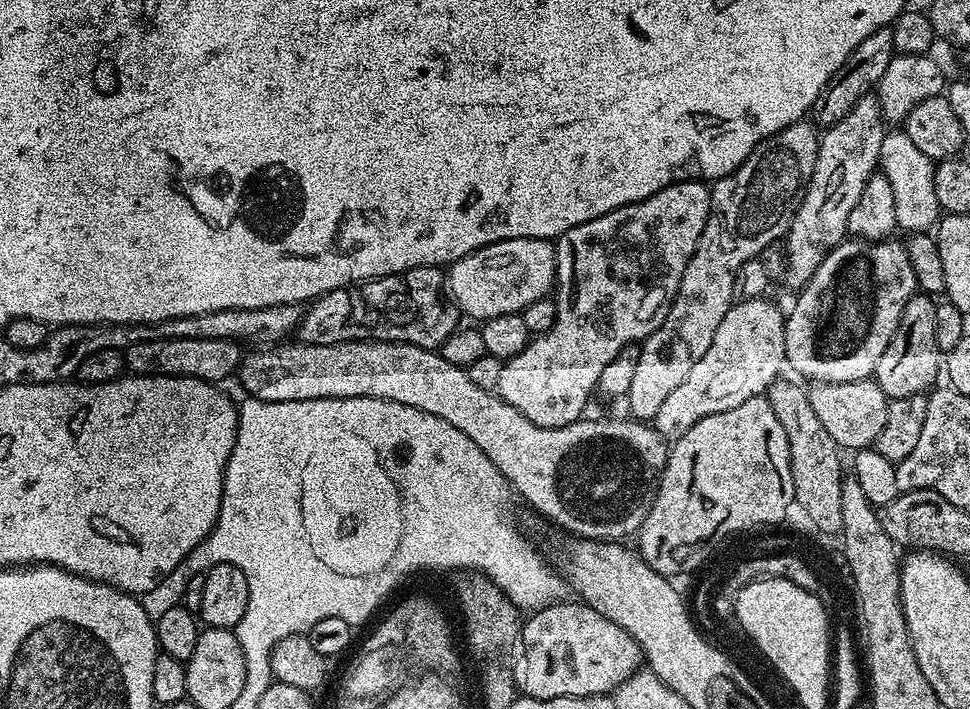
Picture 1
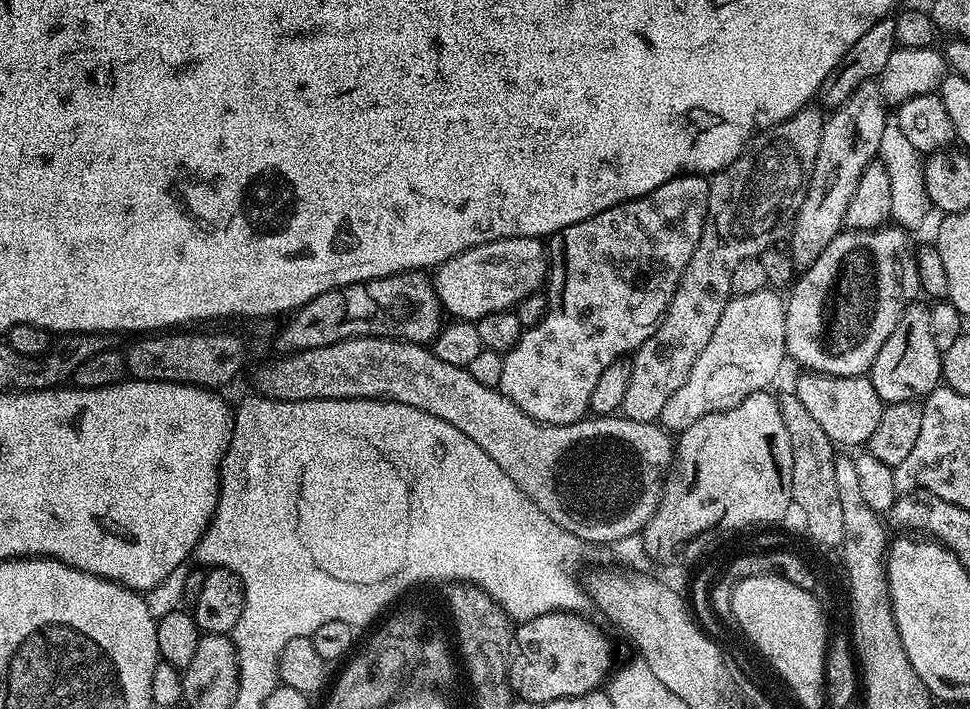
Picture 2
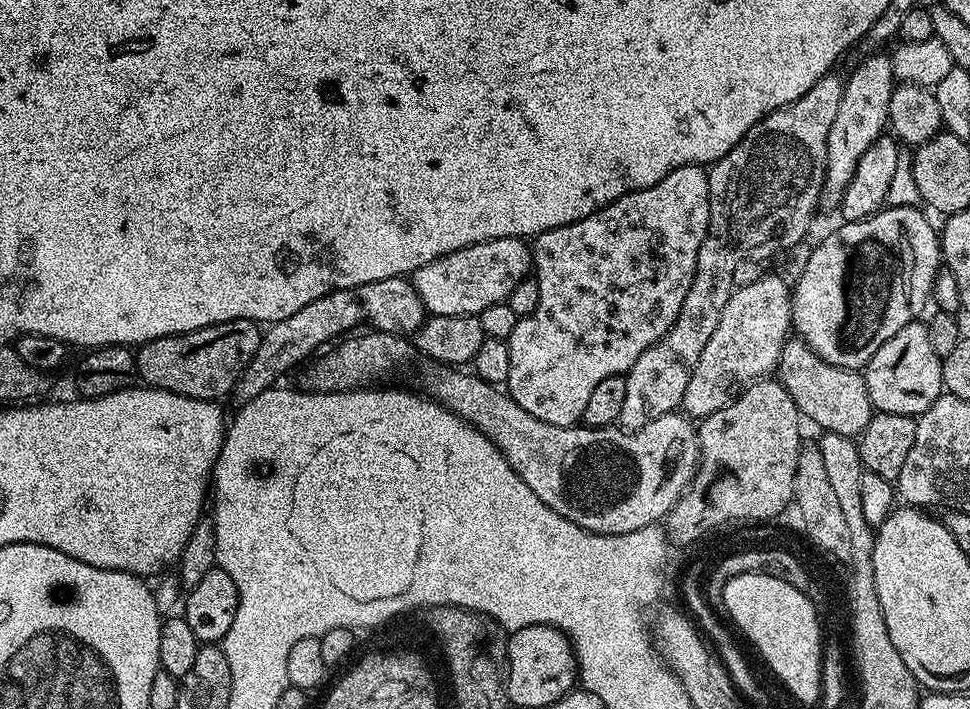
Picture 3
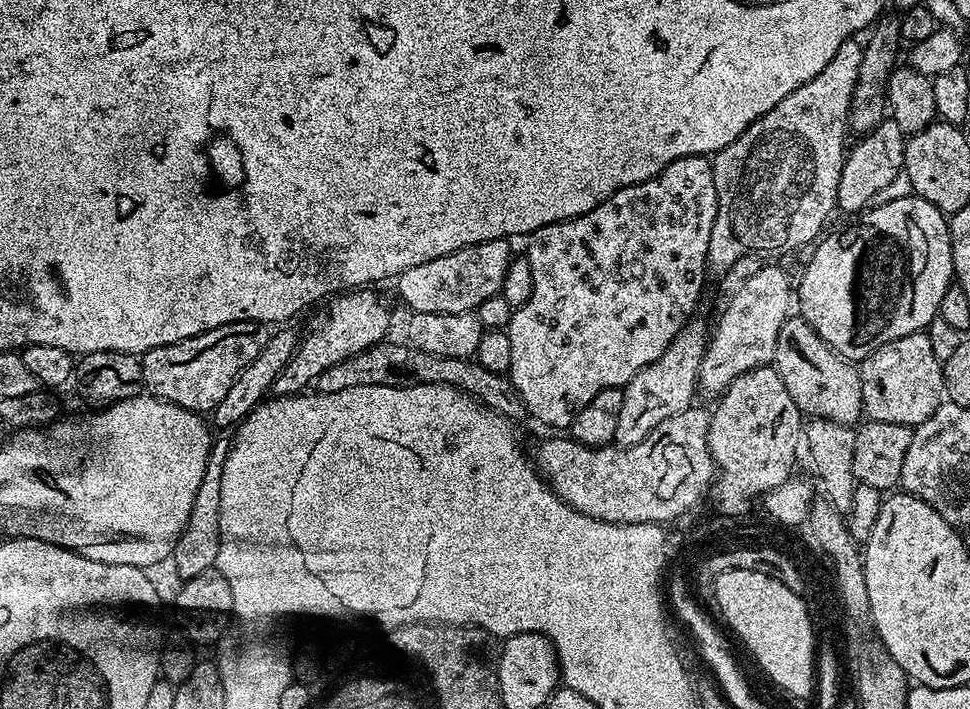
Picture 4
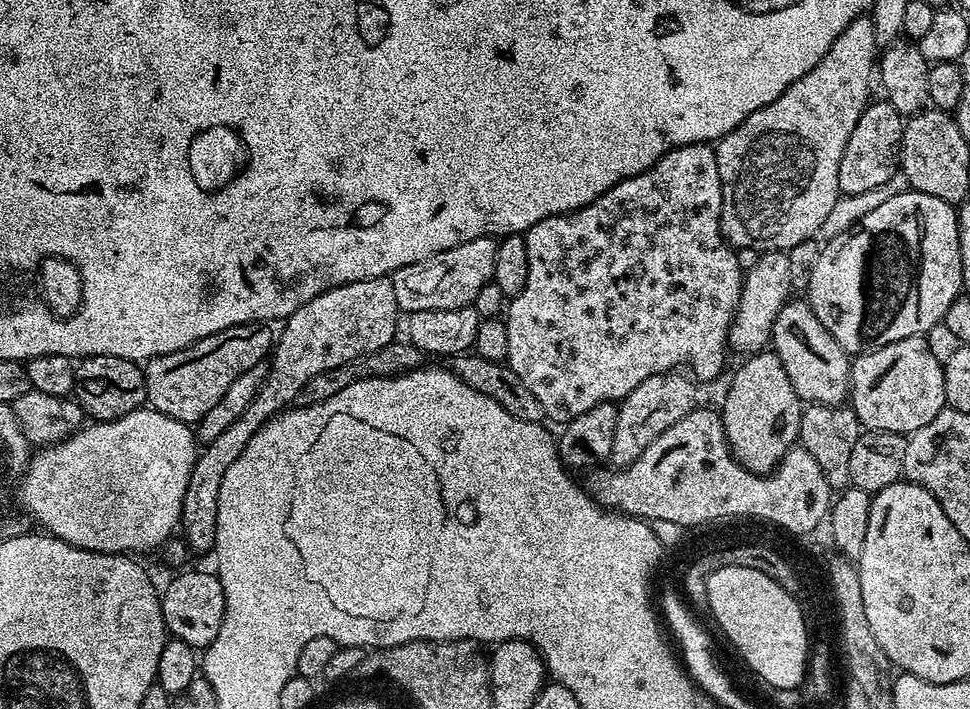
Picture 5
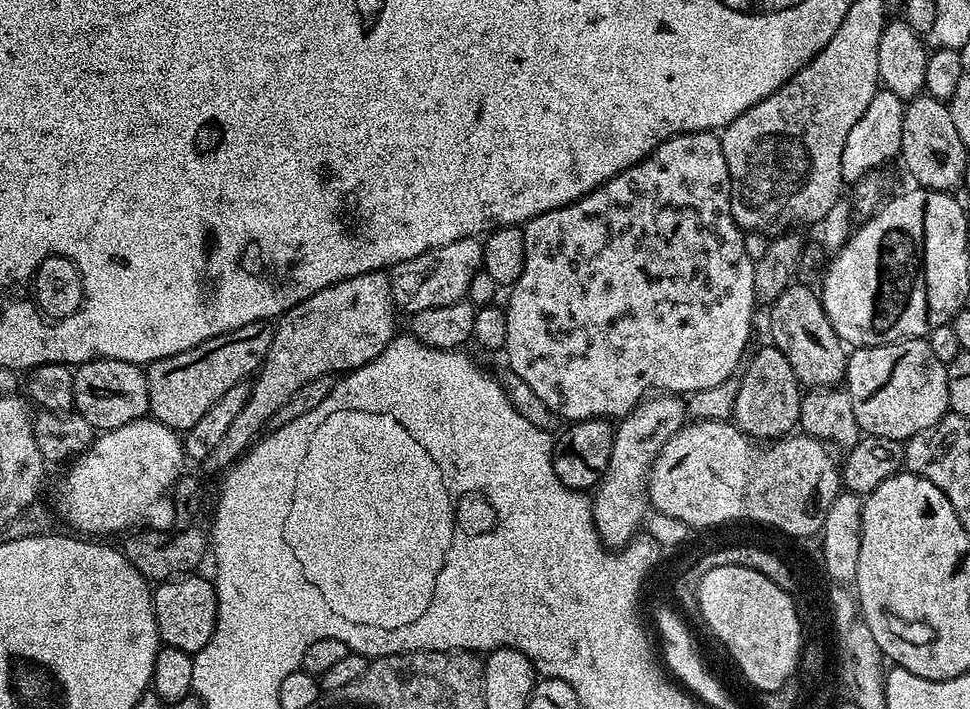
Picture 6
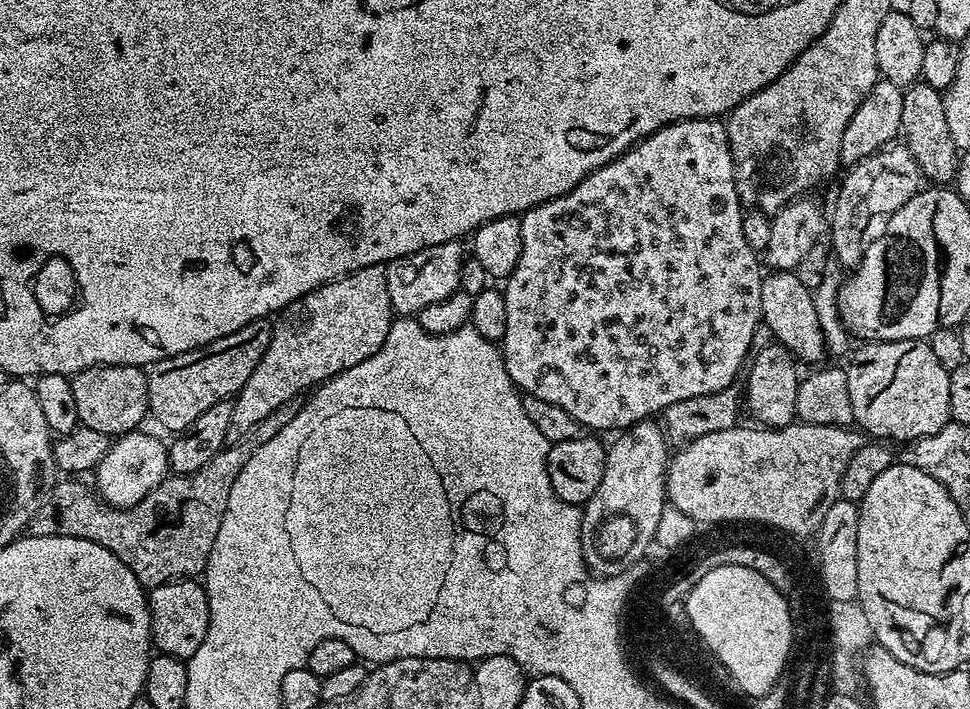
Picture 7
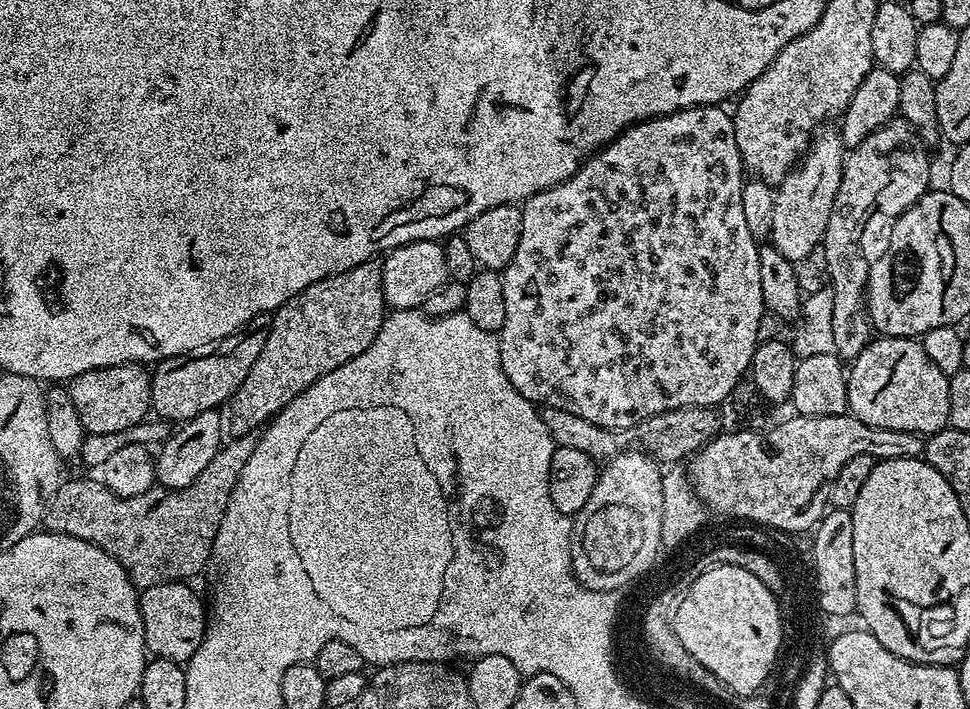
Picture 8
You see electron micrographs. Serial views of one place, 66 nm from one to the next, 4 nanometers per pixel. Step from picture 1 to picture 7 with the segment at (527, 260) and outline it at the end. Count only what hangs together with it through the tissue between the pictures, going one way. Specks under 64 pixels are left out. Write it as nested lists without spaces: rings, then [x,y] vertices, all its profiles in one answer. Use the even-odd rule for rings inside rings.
[[[451,240],[388,261],[384,273],[393,313],[408,318],[431,303],[442,302],[454,295],[459,289],[460,271],[466,259],[466,248],[462,245],[460,240]]]

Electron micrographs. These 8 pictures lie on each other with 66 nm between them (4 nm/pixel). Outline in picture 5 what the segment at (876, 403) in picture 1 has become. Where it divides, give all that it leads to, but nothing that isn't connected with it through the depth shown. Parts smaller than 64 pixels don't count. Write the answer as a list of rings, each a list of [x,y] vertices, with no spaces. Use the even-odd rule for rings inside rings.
[[[789,299],[782,306],[778,318],[774,318],[771,351],[786,366],[786,375],[790,377],[790,386],[800,395],[801,401],[813,404],[844,404],[850,396],[852,383],[852,365],[849,353],[844,347],[818,322],[814,310],[807,299]]]

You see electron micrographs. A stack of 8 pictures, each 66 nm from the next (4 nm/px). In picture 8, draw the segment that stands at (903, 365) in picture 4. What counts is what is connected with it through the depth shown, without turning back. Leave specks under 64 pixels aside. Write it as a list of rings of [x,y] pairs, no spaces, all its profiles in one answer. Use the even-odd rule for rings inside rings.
[[[910,336],[872,338],[851,361],[846,375],[848,412],[866,422],[866,426],[910,430],[925,438],[949,427],[949,376],[934,366],[919,339]]]

